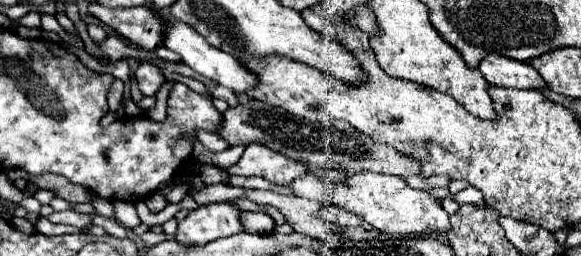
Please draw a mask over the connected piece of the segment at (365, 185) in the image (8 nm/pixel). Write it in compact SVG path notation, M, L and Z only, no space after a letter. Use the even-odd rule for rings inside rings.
M355 173L345 181L331 183L331 187L333 189L329 195L329 203L361 215L367 223L383 233L399 237L419 237L425 233L447 233L451 229L449 215L443 211L441 201L437 201L427 191L409 187L401 177L381 173Z

